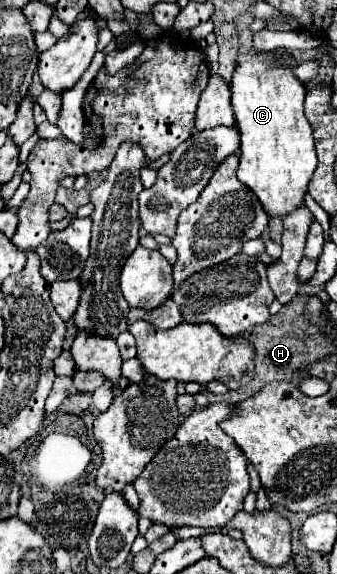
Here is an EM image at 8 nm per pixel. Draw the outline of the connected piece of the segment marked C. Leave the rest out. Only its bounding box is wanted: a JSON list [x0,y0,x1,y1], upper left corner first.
[229,50,317,216]

